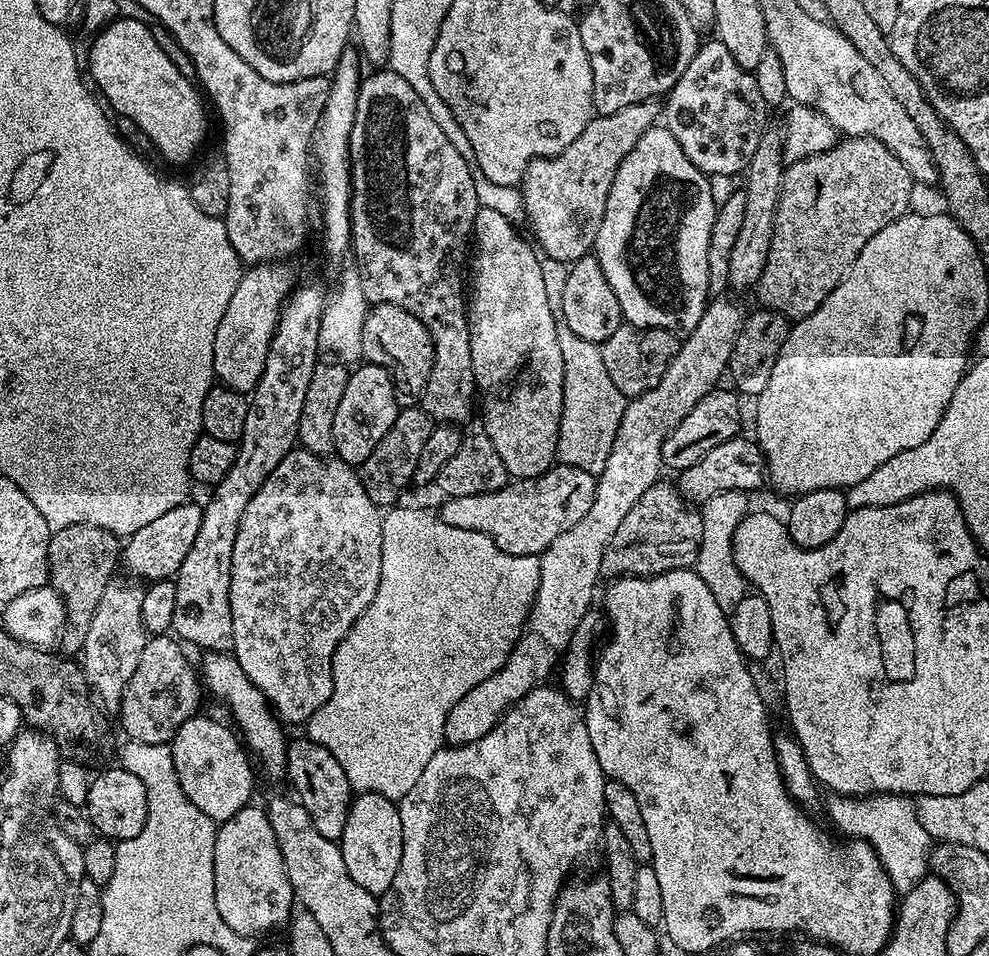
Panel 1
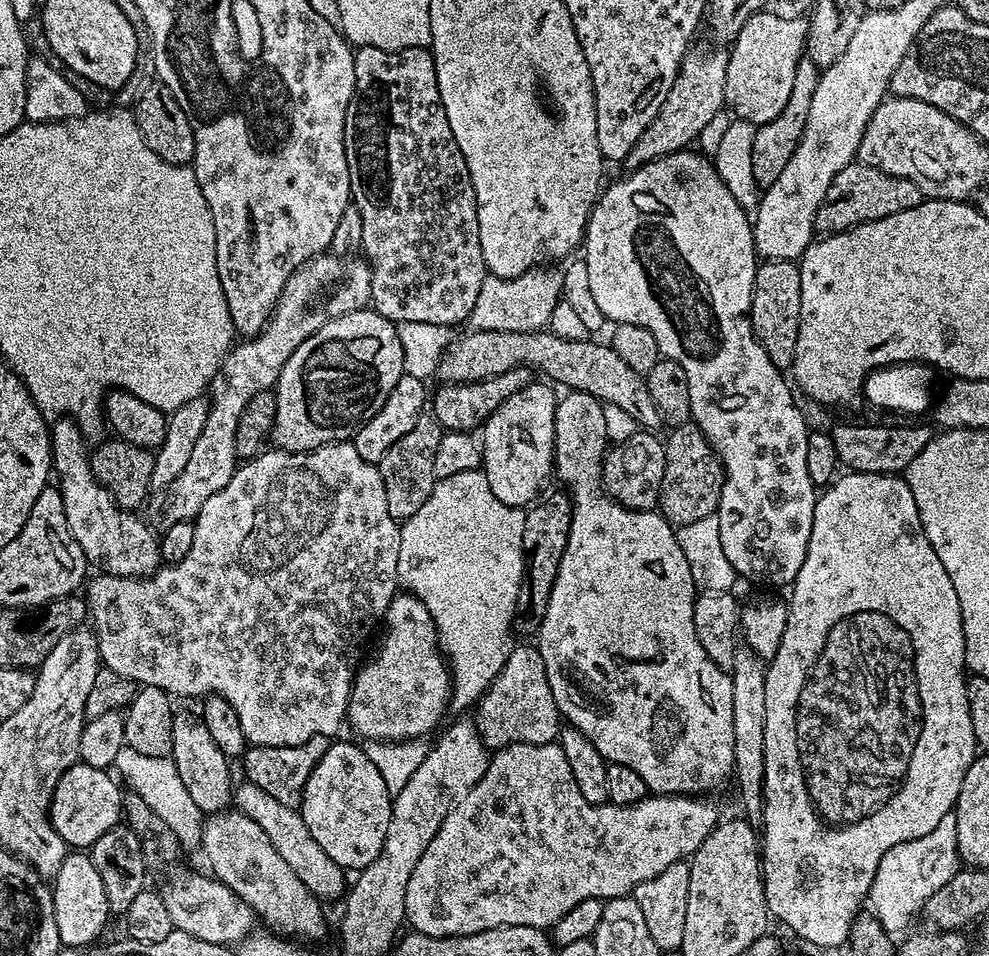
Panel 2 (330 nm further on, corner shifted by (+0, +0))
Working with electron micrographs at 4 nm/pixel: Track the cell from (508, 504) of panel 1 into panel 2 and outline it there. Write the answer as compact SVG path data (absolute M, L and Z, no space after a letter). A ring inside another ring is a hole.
M638 430L630 438L619 441L609 447L602 463L604 474L603 487L607 495L623 508L632 508L635 512L655 509L660 502L660 489L666 470L665 441L652 430Z

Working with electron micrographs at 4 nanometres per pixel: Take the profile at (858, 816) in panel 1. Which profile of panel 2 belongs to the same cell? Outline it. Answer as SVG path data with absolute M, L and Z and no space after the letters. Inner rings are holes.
M949 814L930 830L930 834L919 836L913 840L902 842L898 846L890 846L886 854L882 854L882 862L878 862L878 870L874 874L870 904L880 925L889 934L897 934L912 920L912 915L923 909L927 900L941 890L942 886L954 878L962 868L960 850L958 848L958 826L955 815Z

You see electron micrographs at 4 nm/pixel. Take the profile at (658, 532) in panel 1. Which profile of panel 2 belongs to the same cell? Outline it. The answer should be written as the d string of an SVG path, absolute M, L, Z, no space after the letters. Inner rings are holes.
M696 423L677 424L669 432L670 436L664 440L666 470L658 508L664 519L673 526L698 522L698 518L706 518L717 511L724 485L723 464Z

